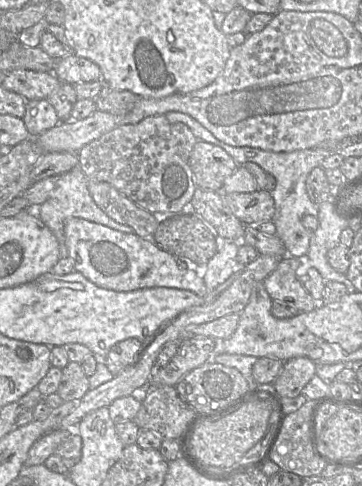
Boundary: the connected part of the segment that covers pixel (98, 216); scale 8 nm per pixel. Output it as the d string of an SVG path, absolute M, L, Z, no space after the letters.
M79 165L58 176L51 196L39 207L35 207L35 213L57 238L60 258L69 256L64 232L64 222L69 217L83 218L125 233L135 233L131 226L116 222L95 203L89 192L89 178Z

